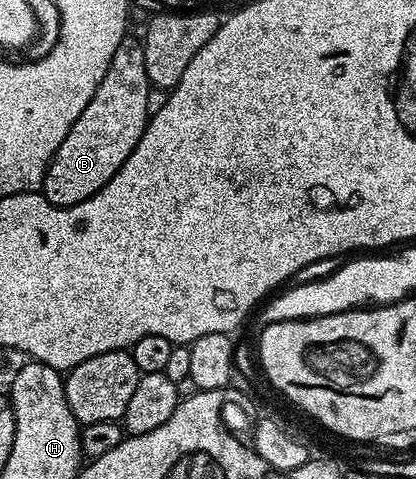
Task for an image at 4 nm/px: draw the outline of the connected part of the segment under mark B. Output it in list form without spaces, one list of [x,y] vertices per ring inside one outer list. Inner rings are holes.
[[[125,37],[118,45],[118,49],[114,49],[114,57],[110,57],[106,77],[102,77],[94,97],[90,97],[90,105],[82,109],[82,117],[74,121],[70,133],[66,133],[66,141],[58,145],[58,153],[54,153],[48,172],[44,174],[42,193],[55,207],[73,207],[94,197],[94,193],[101,191],[114,177],[114,173],[118,173],[126,157],[130,157],[130,153],[138,145],[144,128],[148,126],[150,118],[148,91],[150,92],[150,84],[144,64],[144,49],[141,40]]]

